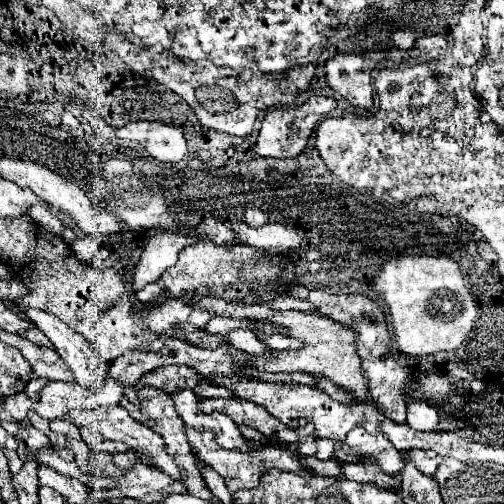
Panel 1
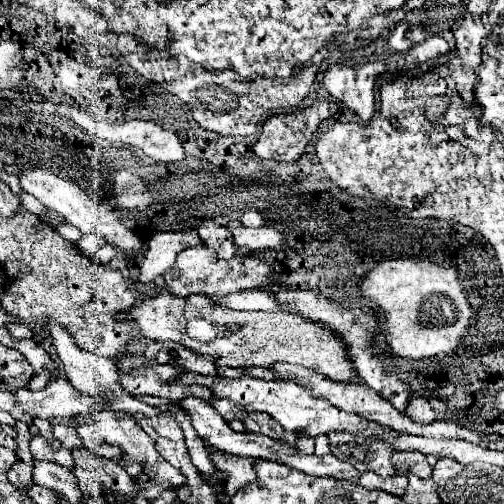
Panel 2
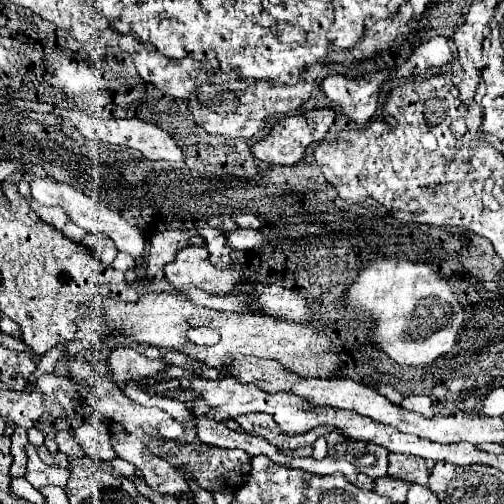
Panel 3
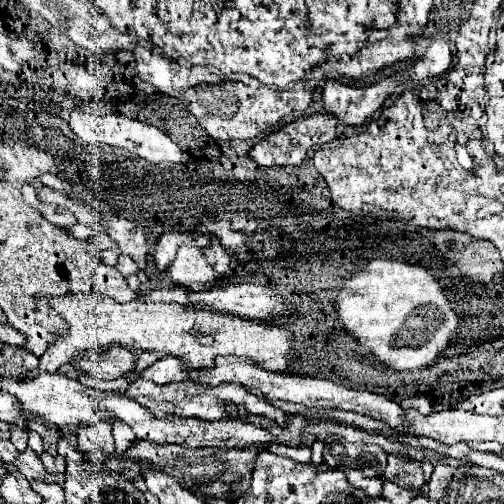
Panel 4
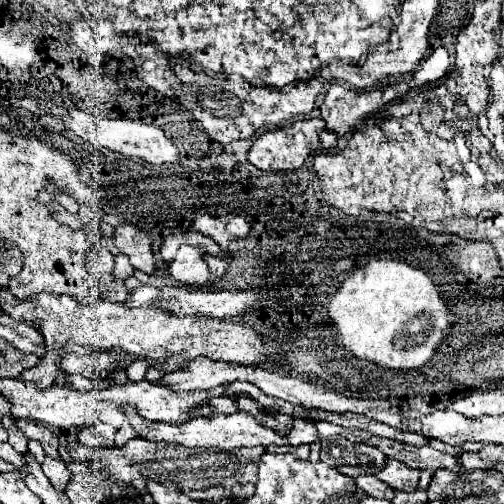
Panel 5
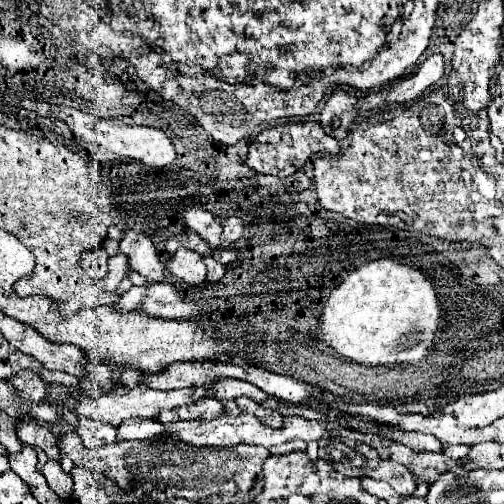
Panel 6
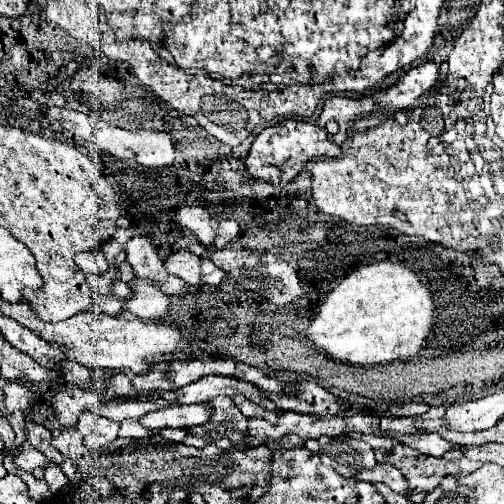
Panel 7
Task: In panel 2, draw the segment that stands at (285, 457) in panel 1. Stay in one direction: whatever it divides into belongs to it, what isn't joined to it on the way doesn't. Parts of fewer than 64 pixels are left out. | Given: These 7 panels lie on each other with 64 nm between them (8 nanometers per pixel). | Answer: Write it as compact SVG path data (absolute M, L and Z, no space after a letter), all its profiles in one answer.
M204 444L212 464L216 470L226 474L226 494L232 496L242 486L256 482L256 470L254 470L254 458L248 456L236 456L236 454L224 454L218 448L212 448L210 444Z

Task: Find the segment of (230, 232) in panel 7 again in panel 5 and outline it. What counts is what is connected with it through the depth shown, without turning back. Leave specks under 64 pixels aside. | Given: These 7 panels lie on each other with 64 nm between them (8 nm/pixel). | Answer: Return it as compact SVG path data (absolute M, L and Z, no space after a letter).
M234 216L234 218L228 222L226 230L232 232L236 238L246 238L246 236L250 234L250 230L252 230L252 224L246 222L242 216Z

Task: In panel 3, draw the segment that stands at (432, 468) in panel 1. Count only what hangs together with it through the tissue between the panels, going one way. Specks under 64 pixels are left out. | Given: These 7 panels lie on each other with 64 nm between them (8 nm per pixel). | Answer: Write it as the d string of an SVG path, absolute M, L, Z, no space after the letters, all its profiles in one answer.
M390 454L388 476L402 478L402 480L408 480L408 482L428 484L430 470L426 466L426 460L420 458L420 456L412 456L412 454Z

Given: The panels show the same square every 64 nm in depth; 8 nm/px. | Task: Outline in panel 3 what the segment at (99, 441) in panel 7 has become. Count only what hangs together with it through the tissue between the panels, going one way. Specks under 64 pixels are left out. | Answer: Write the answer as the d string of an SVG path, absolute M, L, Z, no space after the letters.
M86 420L74 430L76 442L84 448L86 454L100 460L114 460L116 452L108 442L108 428L104 420Z

